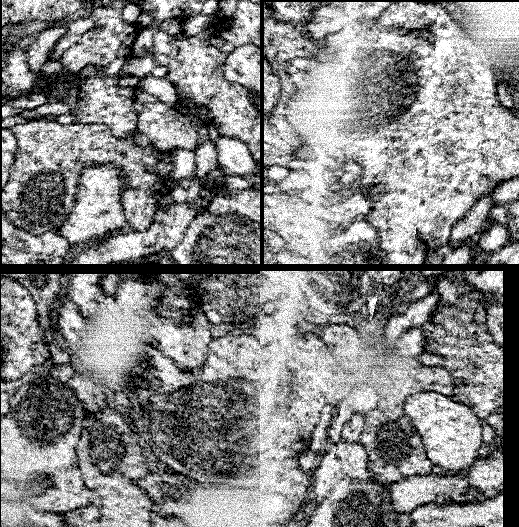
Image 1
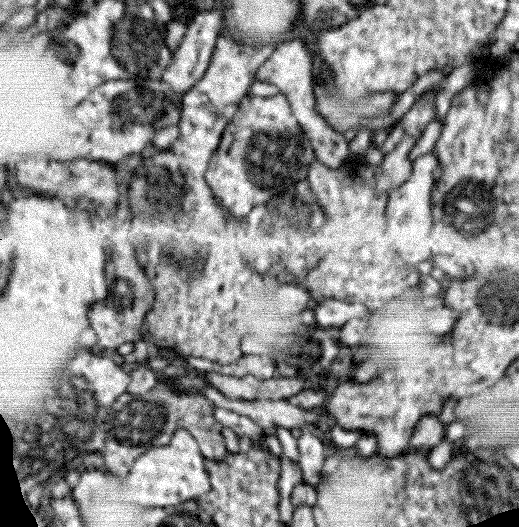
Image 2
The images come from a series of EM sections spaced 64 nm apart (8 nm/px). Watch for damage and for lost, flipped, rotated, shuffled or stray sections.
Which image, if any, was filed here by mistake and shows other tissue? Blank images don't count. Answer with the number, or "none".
none

